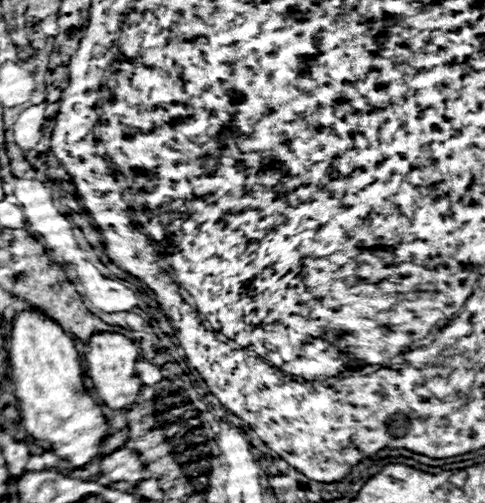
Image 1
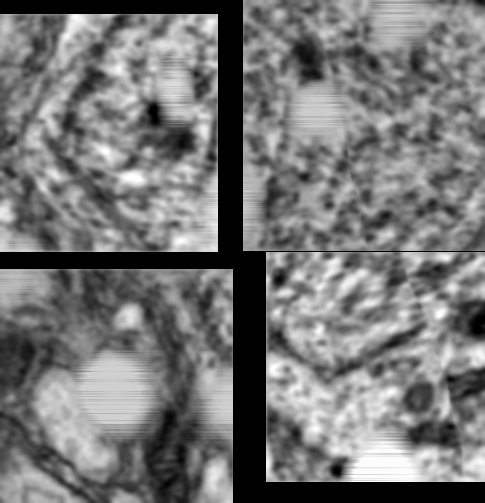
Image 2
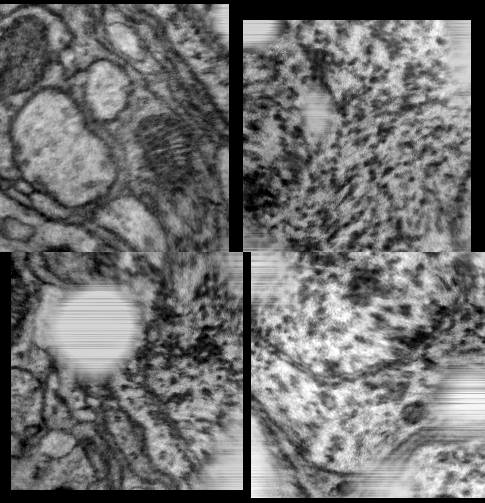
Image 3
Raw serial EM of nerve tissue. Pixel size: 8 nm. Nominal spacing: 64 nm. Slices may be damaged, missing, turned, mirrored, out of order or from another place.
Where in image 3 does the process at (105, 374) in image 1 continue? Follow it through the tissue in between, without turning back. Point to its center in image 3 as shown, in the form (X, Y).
(108, 88)

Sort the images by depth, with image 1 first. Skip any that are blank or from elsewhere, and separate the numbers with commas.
1, 2, 3

